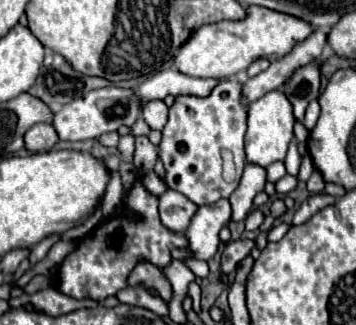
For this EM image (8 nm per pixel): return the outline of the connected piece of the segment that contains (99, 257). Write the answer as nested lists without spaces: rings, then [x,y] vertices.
[[[136,182],[124,200],[128,204],[128,210],[122,216],[106,220],[90,236],[82,238],[74,252],[64,258],[58,272],[58,290],[62,294],[76,300],[94,298],[102,302],[104,298],[114,296],[118,290],[126,288],[126,276],[138,262],[146,260],[158,268],[164,268],[172,260],[172,248],[188,246],[188,240],[184,236],[174,234],[162,226],[158,218],[158,198],[152,196],[142,186],[142,182]]]

